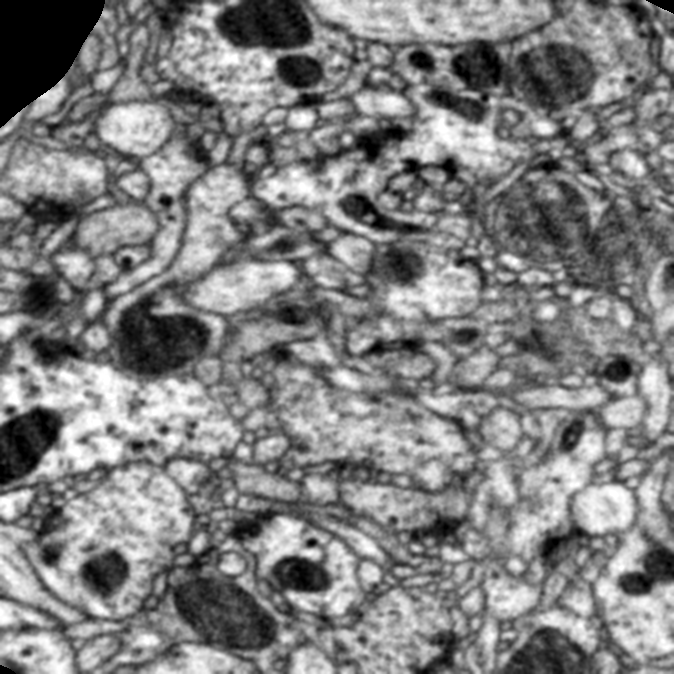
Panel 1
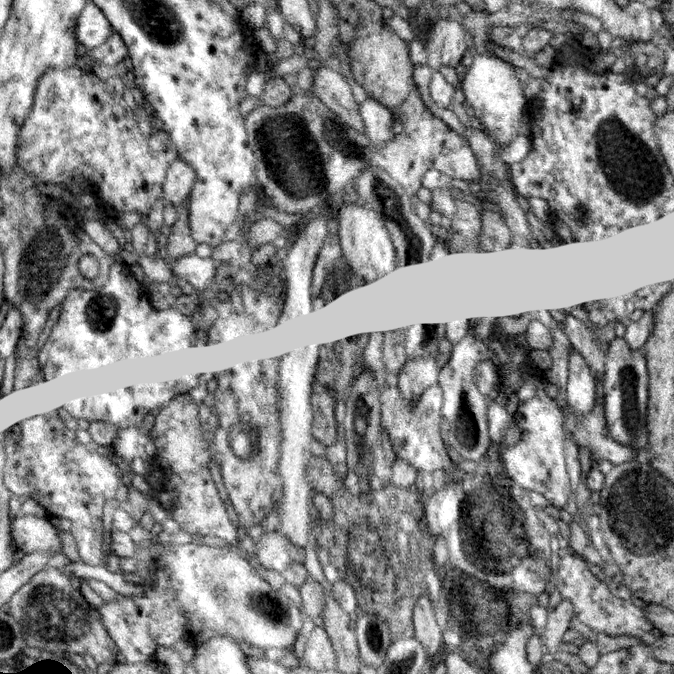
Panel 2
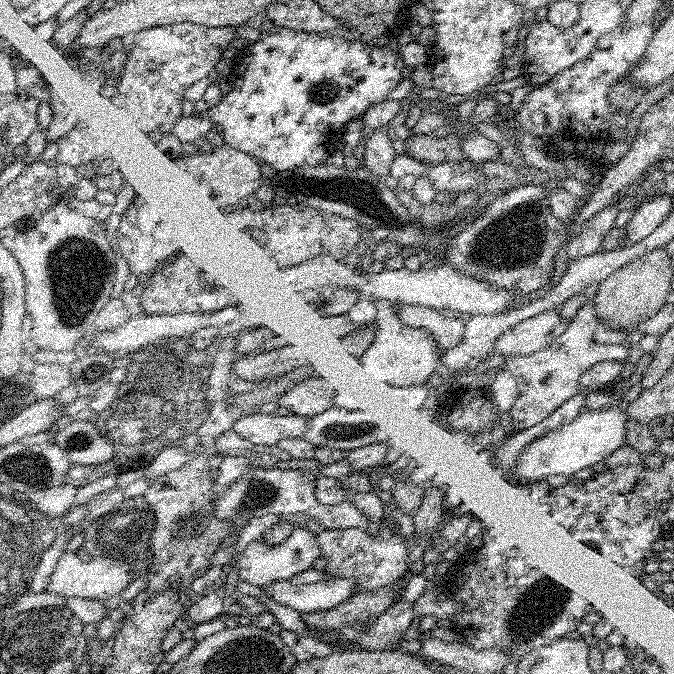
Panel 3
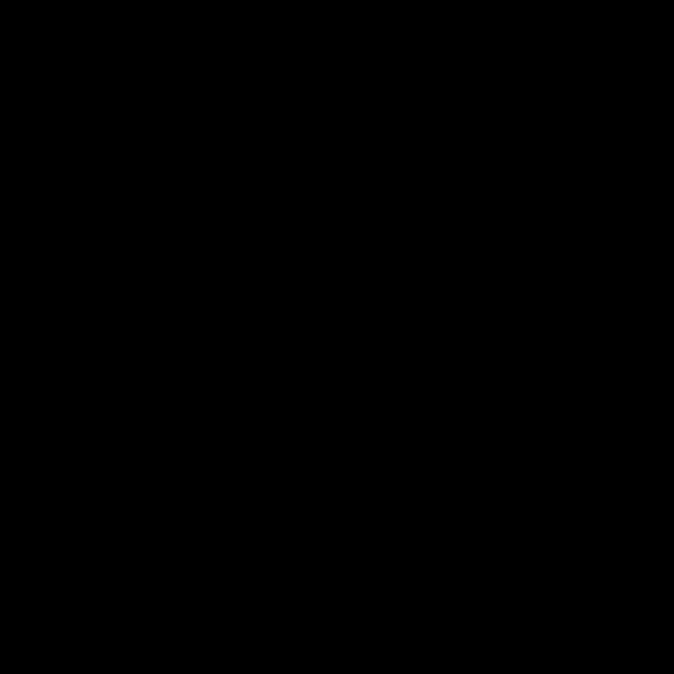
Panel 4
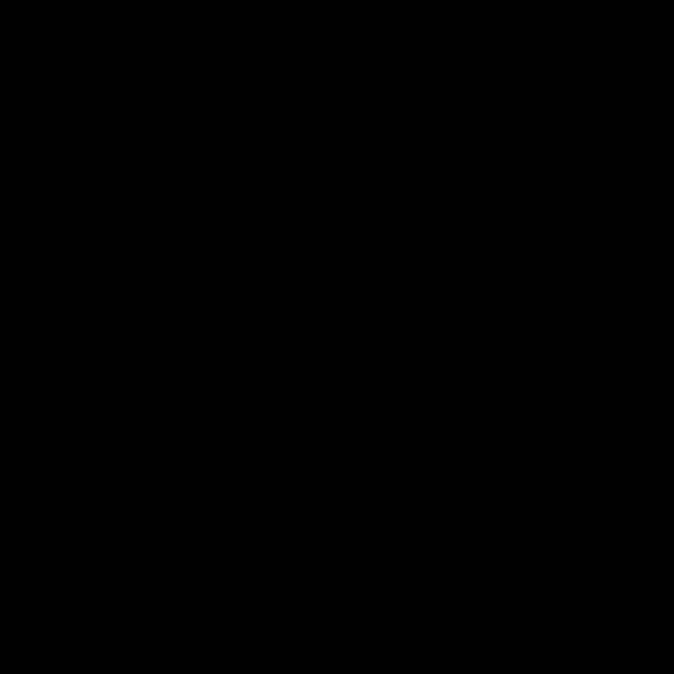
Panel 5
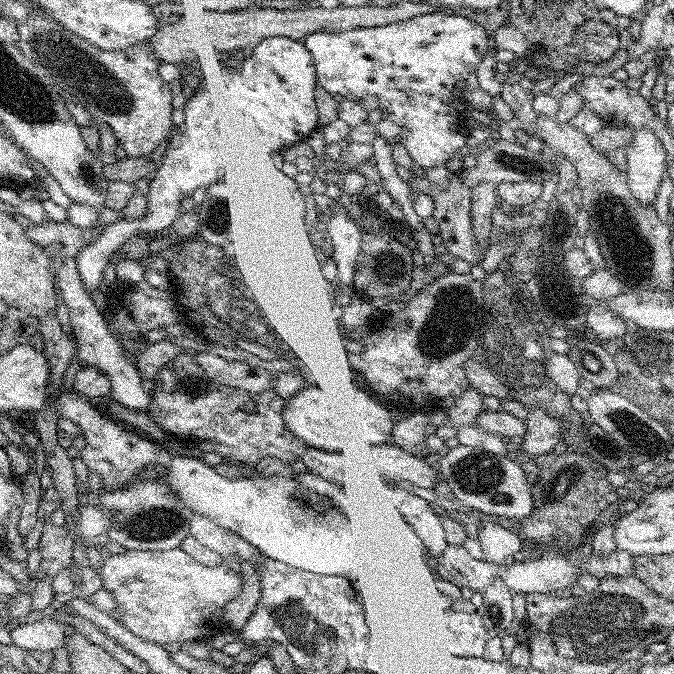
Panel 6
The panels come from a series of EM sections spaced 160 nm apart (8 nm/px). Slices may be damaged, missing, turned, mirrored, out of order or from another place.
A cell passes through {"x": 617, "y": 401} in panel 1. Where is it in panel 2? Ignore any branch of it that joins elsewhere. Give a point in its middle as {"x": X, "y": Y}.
{"x": 320, "y": 653}

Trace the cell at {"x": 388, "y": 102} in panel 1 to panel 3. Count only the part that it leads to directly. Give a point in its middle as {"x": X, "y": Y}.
{"x": 326, "y": 595}

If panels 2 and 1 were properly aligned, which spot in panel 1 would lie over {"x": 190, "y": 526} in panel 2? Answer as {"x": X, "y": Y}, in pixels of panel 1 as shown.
{"x": 473, "y": 520}

